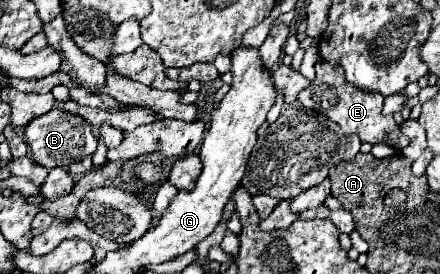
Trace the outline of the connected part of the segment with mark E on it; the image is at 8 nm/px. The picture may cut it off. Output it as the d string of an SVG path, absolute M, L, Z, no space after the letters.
M318 61L316 79L310 83L310 87L306 87L298 95L298 101L306 109L320 111L322 115L326 115L328 119L338 123L340 129L344 131L344 135L356 133L362 143L372 143L372 145L384 143L384 145L392 145L396 149L403 149L409 143L408 138L400 133L400 128L394 123L392 115L382 115L384 97L380 93L368 93L368 91L362 91L362 89L350 85L344 79L344 69L340 69L340 65Z

